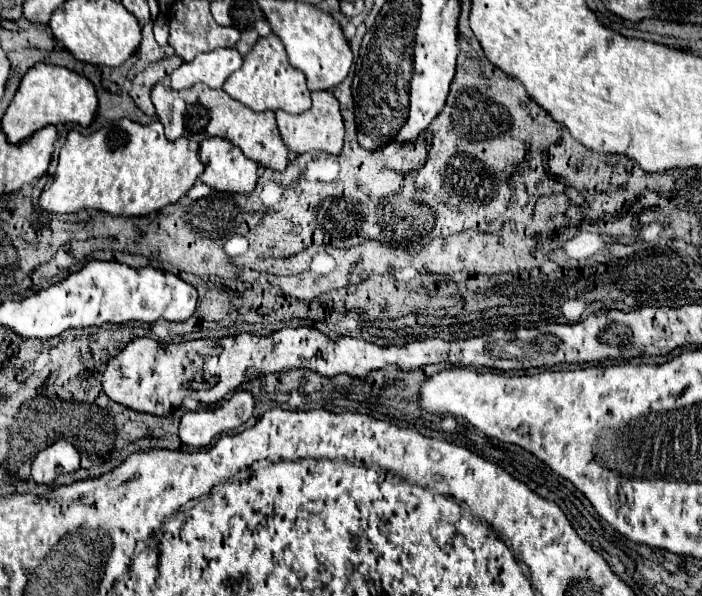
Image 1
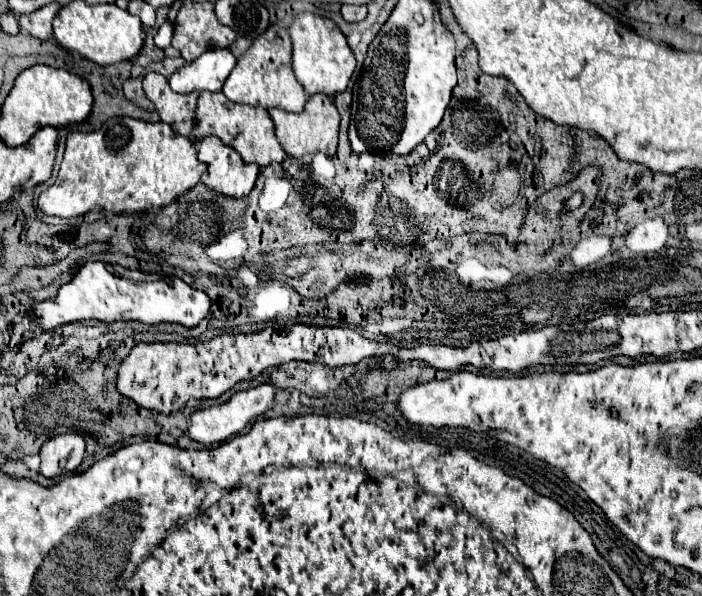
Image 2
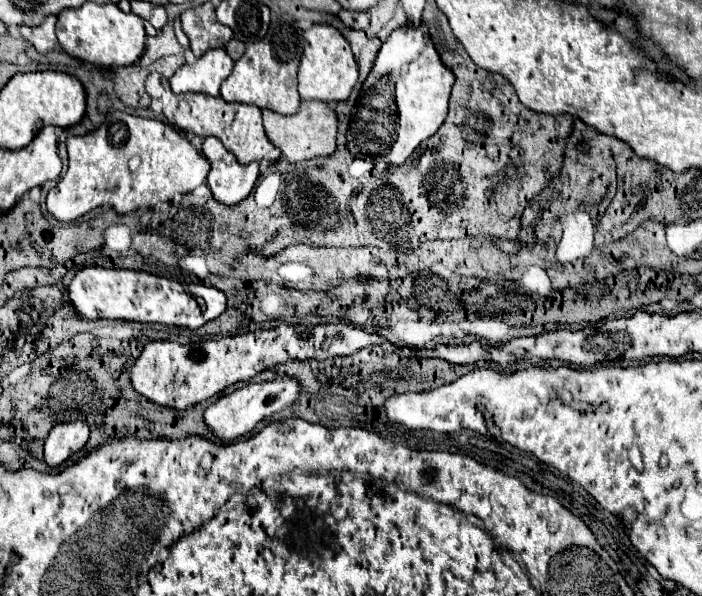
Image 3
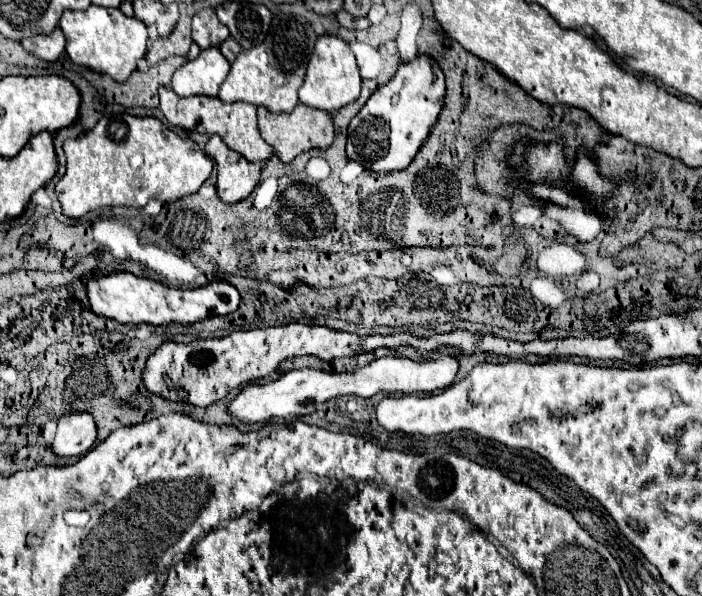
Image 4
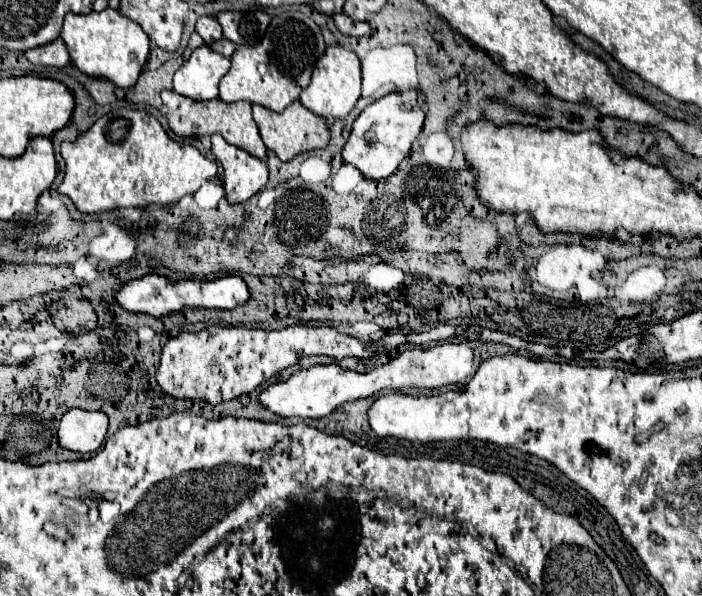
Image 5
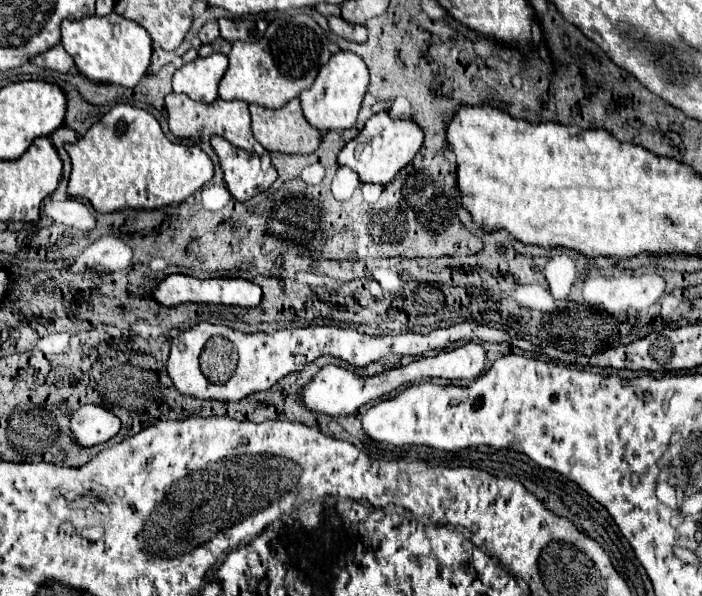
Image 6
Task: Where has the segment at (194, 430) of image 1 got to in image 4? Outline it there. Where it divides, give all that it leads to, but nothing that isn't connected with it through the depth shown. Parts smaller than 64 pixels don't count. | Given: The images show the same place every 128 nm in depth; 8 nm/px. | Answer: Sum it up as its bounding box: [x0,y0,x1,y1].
[230,354,460,422]

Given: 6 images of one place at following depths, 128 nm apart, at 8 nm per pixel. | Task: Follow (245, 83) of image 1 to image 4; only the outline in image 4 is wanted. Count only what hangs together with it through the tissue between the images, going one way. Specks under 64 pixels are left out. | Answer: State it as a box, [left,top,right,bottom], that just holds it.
[218,14,318,112]

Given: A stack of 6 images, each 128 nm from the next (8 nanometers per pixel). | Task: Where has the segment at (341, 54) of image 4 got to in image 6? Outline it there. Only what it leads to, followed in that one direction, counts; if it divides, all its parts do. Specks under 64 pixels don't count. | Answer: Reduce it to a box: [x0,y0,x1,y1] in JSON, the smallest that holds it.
[300,50,370,132]

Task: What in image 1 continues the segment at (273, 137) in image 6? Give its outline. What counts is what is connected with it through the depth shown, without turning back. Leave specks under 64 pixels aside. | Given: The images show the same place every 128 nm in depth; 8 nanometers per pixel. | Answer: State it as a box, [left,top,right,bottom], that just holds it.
[276,90,344,154]

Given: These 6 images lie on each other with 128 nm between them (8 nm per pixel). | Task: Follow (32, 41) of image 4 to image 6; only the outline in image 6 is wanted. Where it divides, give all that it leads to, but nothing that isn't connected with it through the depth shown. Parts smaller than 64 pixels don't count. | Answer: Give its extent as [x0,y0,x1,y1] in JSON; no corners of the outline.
[32,44,74,74]

